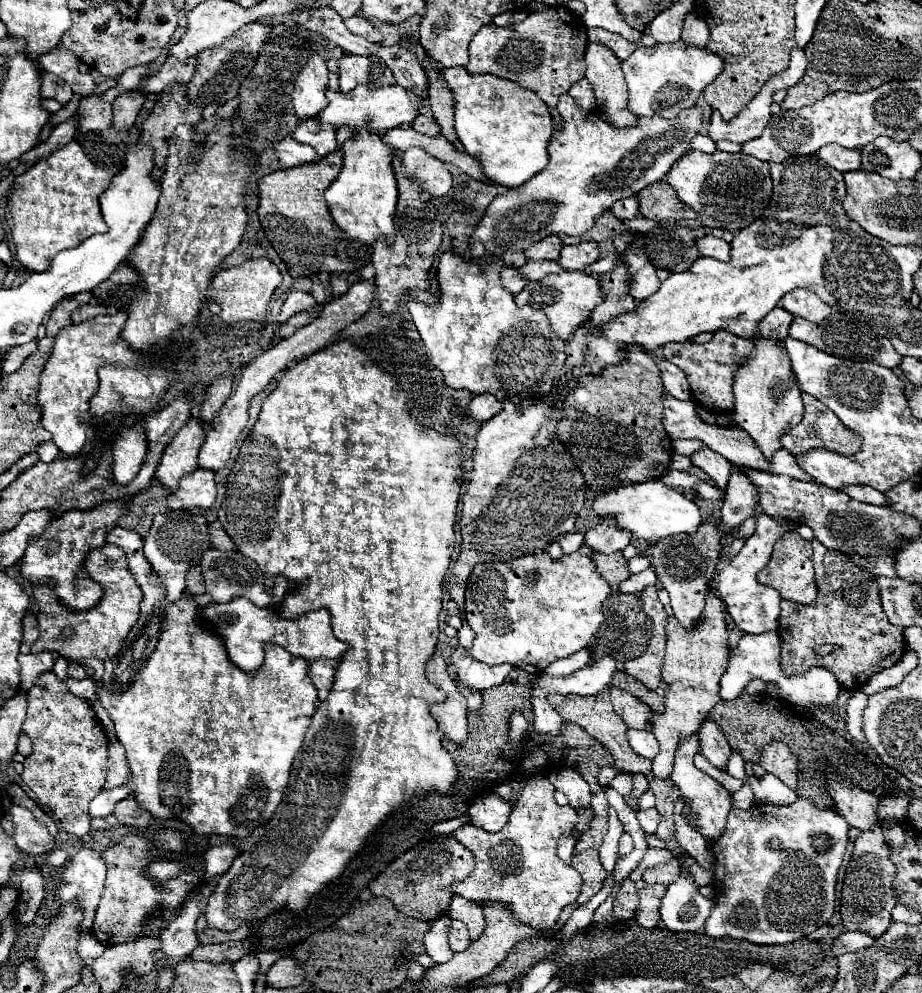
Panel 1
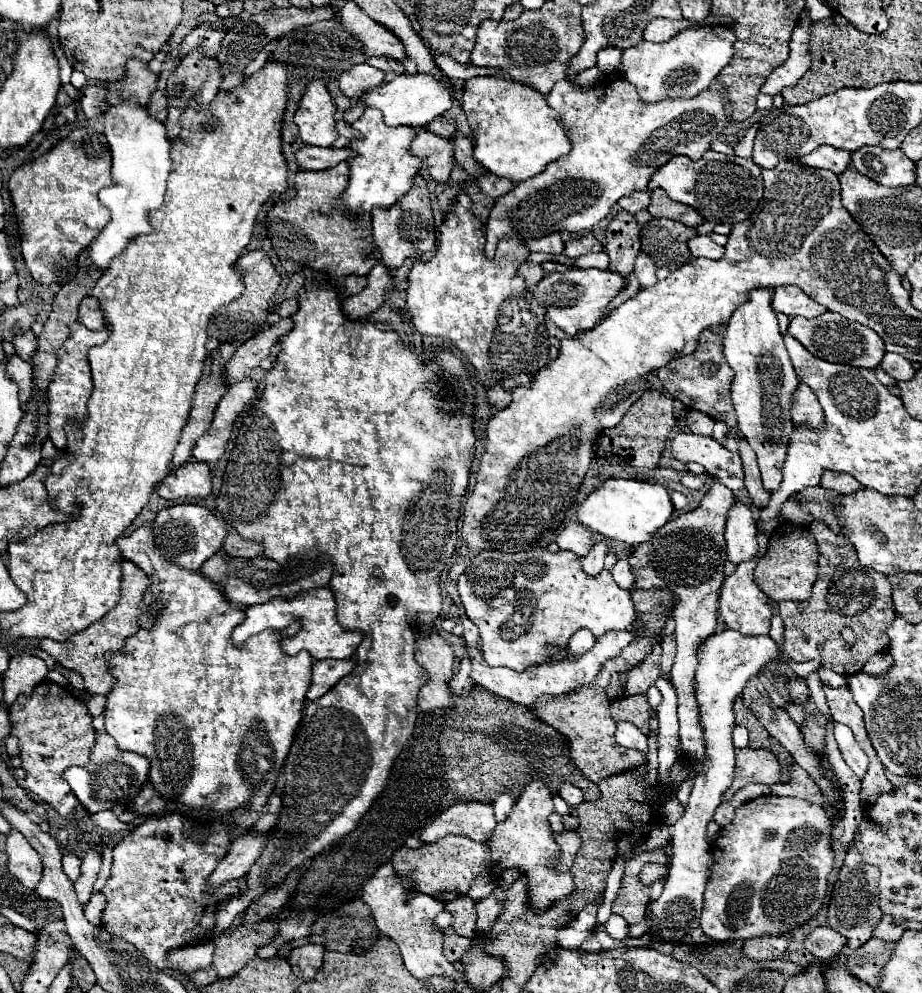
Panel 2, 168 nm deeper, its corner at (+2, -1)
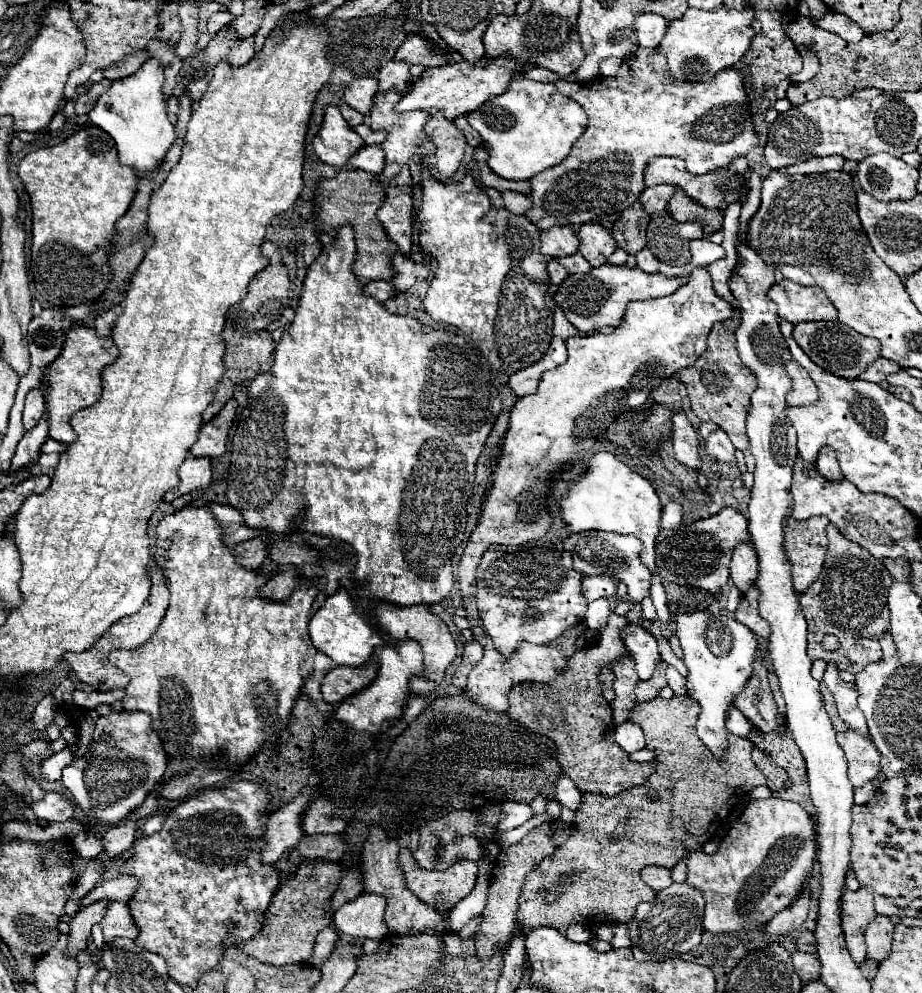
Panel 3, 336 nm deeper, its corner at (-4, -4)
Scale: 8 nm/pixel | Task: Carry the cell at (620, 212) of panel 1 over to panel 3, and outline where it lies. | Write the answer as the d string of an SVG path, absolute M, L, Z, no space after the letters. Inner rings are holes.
M659 185L659 187L647 187L643 189L643 193L639 195L639 203L643 205L643 209L651 215L651 213L659 213L665 211L669 197L673 195L675 187L671 185Z

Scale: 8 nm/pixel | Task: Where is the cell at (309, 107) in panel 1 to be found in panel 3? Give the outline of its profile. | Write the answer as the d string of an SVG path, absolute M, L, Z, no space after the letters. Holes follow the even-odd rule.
M327 105L319 133L313 139L317 157L337 171L345 167L347 157L363 147L363 139L349 127L337 105Z

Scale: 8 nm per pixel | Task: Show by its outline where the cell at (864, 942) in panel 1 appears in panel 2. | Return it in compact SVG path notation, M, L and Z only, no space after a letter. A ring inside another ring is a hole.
M815 928L807 938L805 938L805 948L817 958L817 960L823 960L827 962L827 958L833 958L841 952L845 952L847 948L847 942L841 934L837 934L835 930L831 928Z

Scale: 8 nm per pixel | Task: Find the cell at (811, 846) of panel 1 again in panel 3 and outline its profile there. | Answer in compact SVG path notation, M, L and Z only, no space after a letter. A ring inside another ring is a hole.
M769 797L753 799L739 821L727 831L713 855L693 853L687 863L687 883L701 889L705 897L703 927L711 933L753 931L767 925L779 911L787 909L803 893L807 879L813 877L817 865L817 833L811 815L793 801Z

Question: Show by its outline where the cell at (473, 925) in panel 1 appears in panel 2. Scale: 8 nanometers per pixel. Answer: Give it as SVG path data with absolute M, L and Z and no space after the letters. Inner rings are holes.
M461 896L445 904L445 910L453 914L453 928L459 936L473 938L475 934L475 922L477 922L477 912L475 912L475 900L469 896Z

